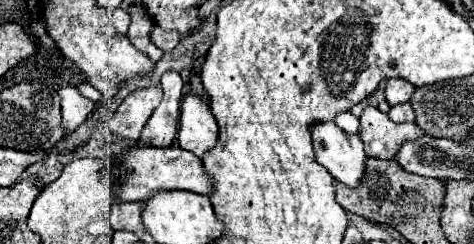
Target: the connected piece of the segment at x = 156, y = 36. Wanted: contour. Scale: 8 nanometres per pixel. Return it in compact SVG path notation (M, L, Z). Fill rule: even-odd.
M154 23L154 29L150 33L150 39L162 51L172 51L178 45L178 41L180 41L178 31L162 31L162 27L158 27L156 23Z

